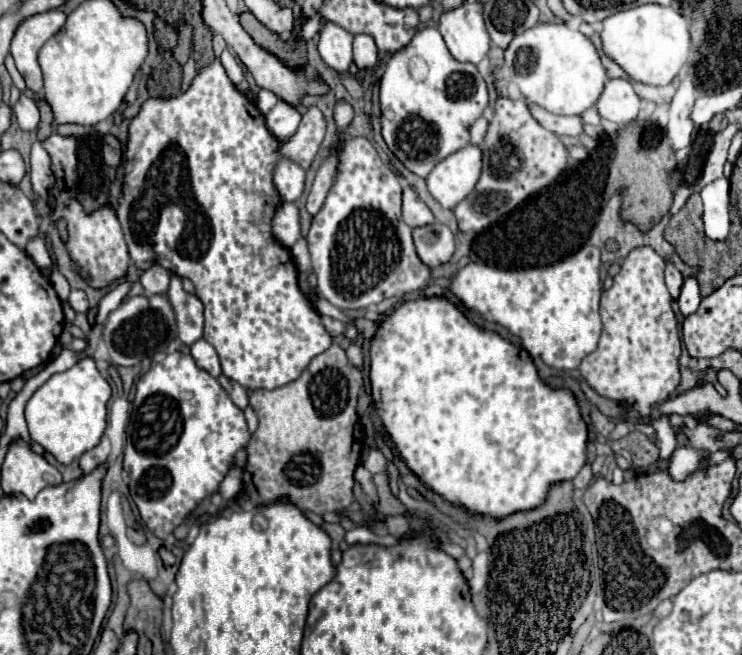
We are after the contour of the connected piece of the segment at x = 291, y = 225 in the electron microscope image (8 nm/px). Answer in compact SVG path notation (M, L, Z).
M282 203L272 219L272 233L274 237L286 245L292 247L300 237L300 211L296 203Z

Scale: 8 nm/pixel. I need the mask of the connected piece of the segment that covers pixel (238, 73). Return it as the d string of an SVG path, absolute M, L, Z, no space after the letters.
M224 51L224 53L220 55L220 63L224 65L224 69L226 69L230 81L232 81L242 93L248 93L248 83L246 83L246 79L244 79L240 61L238 61L230 51Z

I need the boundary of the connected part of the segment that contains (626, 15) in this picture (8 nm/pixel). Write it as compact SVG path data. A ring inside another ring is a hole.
M646 3L628 11L618 11L602 21L602 49L634 81L648 85L668 85L686 65L690 51L688 19L672 7Z

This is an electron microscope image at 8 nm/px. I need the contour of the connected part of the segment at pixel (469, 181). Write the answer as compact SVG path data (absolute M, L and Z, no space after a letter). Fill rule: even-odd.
M466 145L448 159L440 161L426 177L426 185L444 209L454 209L472 193L476 181L480 179L480 171L482 149L478 145Z

